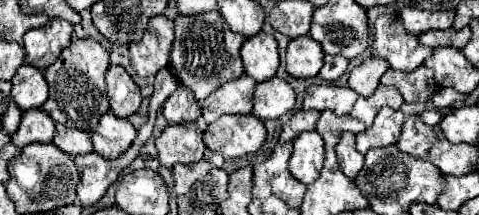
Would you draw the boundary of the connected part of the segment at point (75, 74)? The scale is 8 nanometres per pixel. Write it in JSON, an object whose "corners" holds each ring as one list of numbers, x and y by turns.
{"corners":[[73,38,71,46,61,52,57,62,45,68,45,78,49,84,49,98,41,110,45,110,55,122,91,132,99,118,109,112,109,98,105,86,105,72,109,68,109,52,91,38]]}

